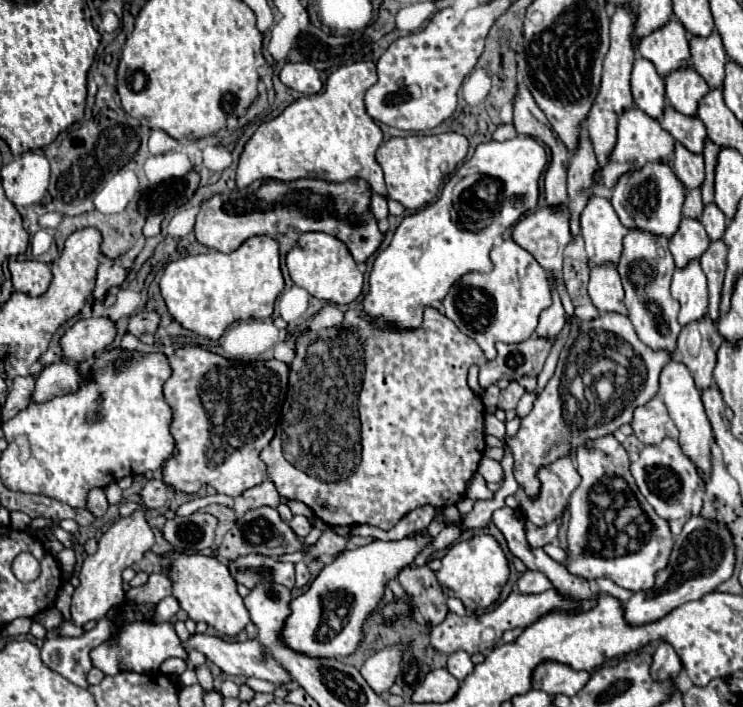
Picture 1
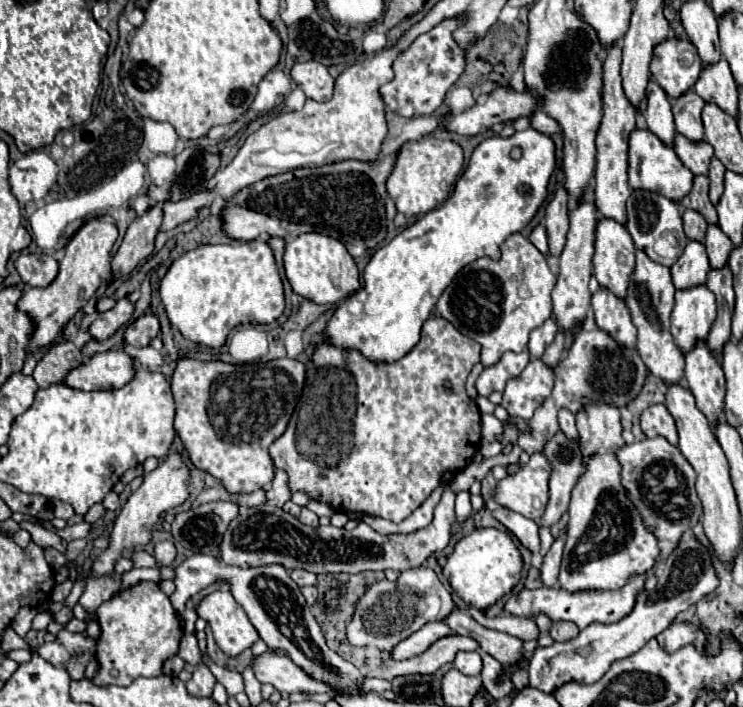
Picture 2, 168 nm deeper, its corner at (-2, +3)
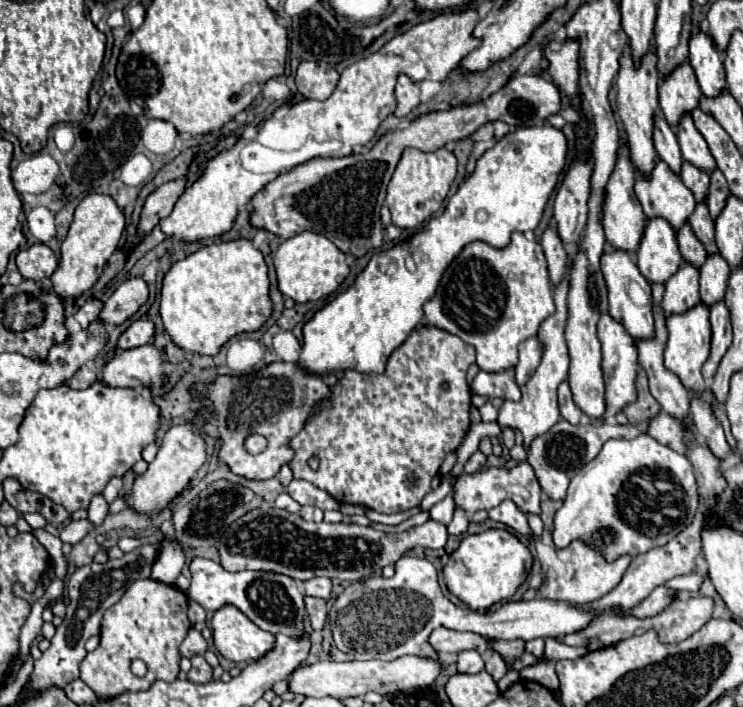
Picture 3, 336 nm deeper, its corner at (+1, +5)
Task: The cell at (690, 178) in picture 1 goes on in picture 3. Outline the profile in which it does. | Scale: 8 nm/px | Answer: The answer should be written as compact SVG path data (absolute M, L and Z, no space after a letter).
M706 201L696 203L696 209L694 209L694 213L690 215L688 221L690 221L696 237L704 243L706 251L708 253L716 253L718 247L716 247L716 241L714 241L714 219L708 213Z

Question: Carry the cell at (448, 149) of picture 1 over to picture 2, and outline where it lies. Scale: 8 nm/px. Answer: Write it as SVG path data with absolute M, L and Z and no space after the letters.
M423 137L419 141L409 141L399 149L397 165L387 181L389 197L395 201L395 207L405 217L425 215L439 205L445 203L445 199L451 195L453 185L461 173L463 167L463 149L449 139L437 139L437 137Z

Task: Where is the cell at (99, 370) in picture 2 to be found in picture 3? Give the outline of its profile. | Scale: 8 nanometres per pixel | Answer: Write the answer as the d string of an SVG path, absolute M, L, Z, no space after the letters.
M154 345L120 351L102 369L100 381L108 387L158 387L164 383L164 359Z

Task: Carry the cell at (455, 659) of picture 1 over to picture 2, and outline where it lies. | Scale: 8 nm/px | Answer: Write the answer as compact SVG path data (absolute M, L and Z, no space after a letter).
M469 651L469 653L457 653L455 661L453 661L455 669L459 669L463 675L481 675L481 667L483 667L483 661L481 661L481 655L479 651Z

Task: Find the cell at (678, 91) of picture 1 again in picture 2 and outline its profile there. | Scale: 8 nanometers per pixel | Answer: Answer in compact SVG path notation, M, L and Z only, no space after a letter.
M693 89L673 101L677 133L685 135L693 143L703 141L703 123L701 123L703 105L705 105L705 101L699 95L695 95Z

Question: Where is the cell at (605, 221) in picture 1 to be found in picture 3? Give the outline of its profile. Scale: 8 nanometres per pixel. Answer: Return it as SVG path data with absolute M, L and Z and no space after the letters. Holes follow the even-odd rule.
M606 247L602 259L602 275L608 287L608 303L610 303L610 315L620 321L626 331L634 337L634 341L638 339L646 339L652 337L654 333L654 319L652 319L652 293L650 293L650 283L646 281L646 277L640 273L638 265L634 263L634 259L630 257L628 251L624 249L614 249L614 247ZM632 283L636 283L636 291L640 291L640 297L630 297L630 287Z

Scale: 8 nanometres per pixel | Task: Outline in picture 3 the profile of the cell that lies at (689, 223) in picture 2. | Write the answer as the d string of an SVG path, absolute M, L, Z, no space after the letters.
M688 221L678 229L676 237L678 237L682 259L690 261L696 267L702 267L702 261L706 261L706 249L704 249L702 241L694 235L692 227L688 225Z

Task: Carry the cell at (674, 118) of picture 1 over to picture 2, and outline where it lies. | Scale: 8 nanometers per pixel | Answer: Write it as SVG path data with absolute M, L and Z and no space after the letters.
M677 133L675 145L673 145L677 157L681 163L693 173L693 175L707 175L709 171L709 161L713 157L713 147L707 141L701 143L691 143L683 135Z

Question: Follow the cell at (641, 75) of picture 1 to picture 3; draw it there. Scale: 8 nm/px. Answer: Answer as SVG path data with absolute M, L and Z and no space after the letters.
M664 115L654 117L654 147L660 159L666 161L674 173L680 173L680 165L682 165L680 145L678 145L674 129L664 119Z

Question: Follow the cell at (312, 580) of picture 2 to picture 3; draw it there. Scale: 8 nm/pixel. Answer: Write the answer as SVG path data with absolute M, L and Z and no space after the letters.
M314 577L314 579L304 581L304 593L306 595L328 599L330 597L330 589L332 589L332 583L330 583L328 577Z

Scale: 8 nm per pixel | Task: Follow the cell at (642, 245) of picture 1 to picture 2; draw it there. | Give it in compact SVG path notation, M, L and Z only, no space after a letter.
M637 251L637 265L629 281L629 297L627 307L633 317L633 325L637 327L637 351L649 369L651 375L665 381L667 385L683 383L683 367L685 357L681 355L679 347L673 343L669 331L669 319L675 303L675 287L671 281L671 269L651 261L643 251Z

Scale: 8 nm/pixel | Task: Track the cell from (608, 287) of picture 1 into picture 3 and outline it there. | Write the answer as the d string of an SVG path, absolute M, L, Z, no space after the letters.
M604 313L598 321L598 337L602 341L602 367L604 367L604 379L606 379L606 413L602 417L610 419L614 417L618 411L622 411L628 403L632 403L636 399L636 387L634 387L634 379L636 379L636 369L638 369L638 353L636 353L636 345L634 339L630 337L630 333L626 331L626 327L616 321L614 317L610 317L610 313Z

